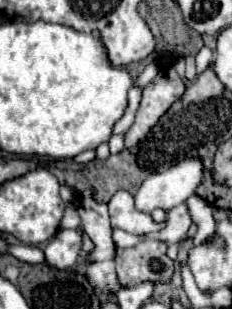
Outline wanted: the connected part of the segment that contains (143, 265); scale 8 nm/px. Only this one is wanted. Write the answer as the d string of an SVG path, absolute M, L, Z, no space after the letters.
M147 238L131 248L117 248L115 272L119 284L125 288L139 286L141 282L169 282L175 272L173 260L165 254L167 244L157 238Z

